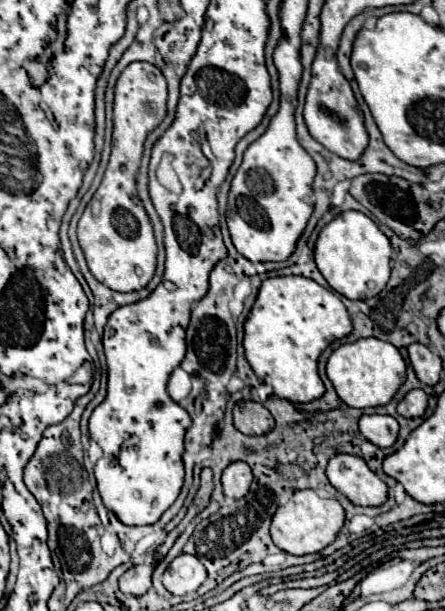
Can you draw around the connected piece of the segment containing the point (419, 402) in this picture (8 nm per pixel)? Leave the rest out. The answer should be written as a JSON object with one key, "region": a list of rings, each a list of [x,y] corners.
{"region":[[[411,389],[397,405],[397,413],[403,417],[421,417],[427,407],[427,395],[423,389]]]}

